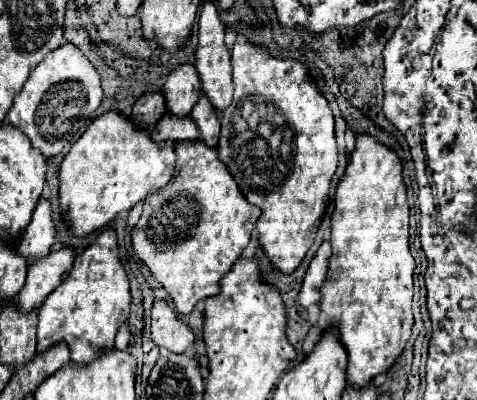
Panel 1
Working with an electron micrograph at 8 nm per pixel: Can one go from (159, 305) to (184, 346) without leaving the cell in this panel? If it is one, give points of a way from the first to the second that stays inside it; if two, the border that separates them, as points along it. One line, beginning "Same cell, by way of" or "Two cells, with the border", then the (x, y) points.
Same cell, by way of (183, 343)

